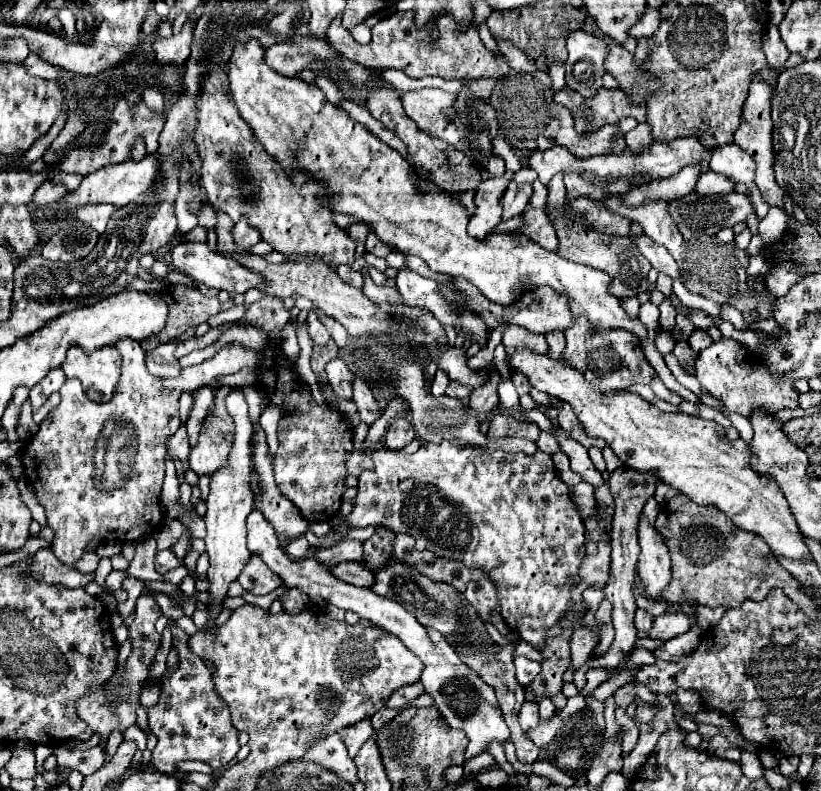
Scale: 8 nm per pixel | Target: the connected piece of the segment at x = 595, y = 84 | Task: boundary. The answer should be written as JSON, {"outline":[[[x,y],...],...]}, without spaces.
{"outline":[[[575,31],[567,39],[569,59],[565,63],[565,79],[567,87],[577,91],[581,97],[589,99],[603,89],[605,75],[605,59],[609,55],[607,43],[603,39],[595,39],[591,33]]]}

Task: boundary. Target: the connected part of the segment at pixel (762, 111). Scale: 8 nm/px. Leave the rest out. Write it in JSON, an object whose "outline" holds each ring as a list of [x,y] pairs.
{"outline":[[[753,79],[751,87],[749,87],[749,97],[745,101],[743,107],[743,119],[739,129],[735,131],[735,143],[747,151],[751,155],[751,159],[757,165],[755,171],[755,183],[757,189],[763,195],[763,201],[771,207],[777,205],[779,209],[785,211],[785,203],[783,203],[783,195],[785,191],[777,185],[775,181],[775,173],[773,173],[773,141],[771,141],[771,131],[773,131],[773,123],[771,123],[771,97],[773,97],[773,89],[763,81],[763,79]]]}

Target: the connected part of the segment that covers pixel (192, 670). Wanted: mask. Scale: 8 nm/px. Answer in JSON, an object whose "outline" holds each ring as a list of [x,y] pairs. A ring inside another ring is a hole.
{"outline":[[[171,623],[171,633],[179,651],[179,667],[165,683],[161,683],[159,703],[149,709],[149,729],[153,729],[153,735],[157,735],[153,765],[159,773],[169,775],[175,773],[175,763],[185,759],[197,759],[211,765],[213,769],[223,769],[235,759],[241,747],[237,729],[231,725],[229,707],[219,697],[209,675],[211,671],[207,669],[203,659],[193,655],[193,651],[189,651],[189,645],[181,641],[189,637],[175,623]]]}

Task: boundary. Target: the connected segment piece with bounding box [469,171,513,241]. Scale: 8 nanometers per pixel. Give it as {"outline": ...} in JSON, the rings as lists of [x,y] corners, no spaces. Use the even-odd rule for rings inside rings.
{"outline":[[[507,171],[501,177],[491,177],[475,189],[475,215],[469,219],[469,235],[475,239],[487,239],[501,221],[501,205],[499,199],[509,185],[513,173]]]}

